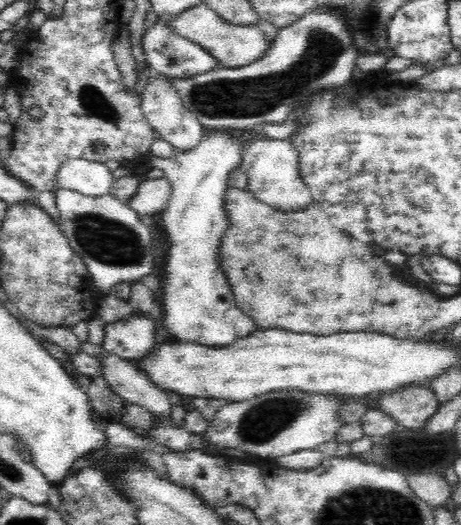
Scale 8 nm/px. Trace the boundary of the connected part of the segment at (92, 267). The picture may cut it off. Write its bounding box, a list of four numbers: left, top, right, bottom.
[54,188,154,297]

